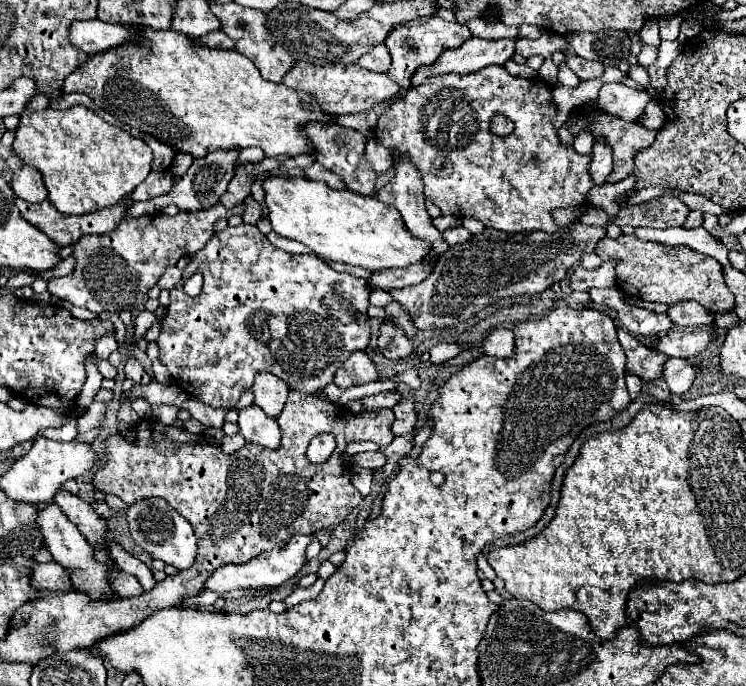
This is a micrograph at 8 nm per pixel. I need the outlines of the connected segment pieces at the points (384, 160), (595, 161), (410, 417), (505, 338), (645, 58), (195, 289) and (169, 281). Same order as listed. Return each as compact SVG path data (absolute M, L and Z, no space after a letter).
M376 136L368 138L368 144L366 144L366 152L364 154L366 154L366 160L372 162L372 166L374 166L374 170L378 174L384 174L394 164L390 152L380 144L380 140L376 140Z
M596 138L594 152L592 152L592 164L590 164L590 172L592 172L592 178L596 180L596 184L606 182L612 168L614 168L612 146L608 146L608 142L604 138Z
M402 398L392 410L394 410L394 424L392 424L394 436L404 436L412 432L416 424L416 412L412 402L408 398Z
M492 330L482 340L482 352L496 358L510 358L514 354L514 334L510 330Z
M644 44L642 50L640 50L640 54L638 54L638 62L646 68L646 66L654 64L656 58L658 58L658 48L656 46L650 46L650 44Z
M200 272L195 273L189 279L186 280L184 291L190 297L196 297L200 294L203 286L203 275Z
M172 266L172 268L168 268L168 270L164 272L164 276L158 280L158 286L160 286L162 290L172 290L180 280L182 280L182 272L180 272L176 266Z

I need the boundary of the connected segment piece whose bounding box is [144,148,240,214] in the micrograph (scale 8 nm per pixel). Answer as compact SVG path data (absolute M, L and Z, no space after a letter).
M230 148L230 150L214 150L214 152L208 152L206 156L202 158L196 158L192 162L192 166L188 168L188 172L180 178L180 182L176 182L172 186L172 190L168 194L162 194L162 196L154 196L150 200L146 200L146 214L152 214L152 212L160 212L162 208L166 206L178 206L180 210L184 212L192 212L192 210L204 210L204 208L210 208L218 202L218 198L226 192L232 176L234 176L234 164L238 162L238 154L240 150L238 148Z

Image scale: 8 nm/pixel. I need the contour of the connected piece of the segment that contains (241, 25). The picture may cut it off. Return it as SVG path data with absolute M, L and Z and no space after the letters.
M228 2L228 4L210 4L214 16L222 22L222 32L226 32L234 42L236 42L236 52L248 56L256 68L260 70L264 80L270 82L282 82L284 74L288 72L288 68L292 68L294 58L288 56L288 52L284 50L284 46L278 46L270 32L264 30L264 12L254 10L254 8L246 8L240 6L236 2Z

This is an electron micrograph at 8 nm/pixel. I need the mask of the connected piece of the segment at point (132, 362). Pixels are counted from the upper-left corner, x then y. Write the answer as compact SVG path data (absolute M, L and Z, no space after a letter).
M130 358L130 360L126 362L126 366L124 366L124 374L126 374L128 380L134 382L134 386L138 386L140 380L142 380L142 374L144 374L142 362L138 362L136 358Z

